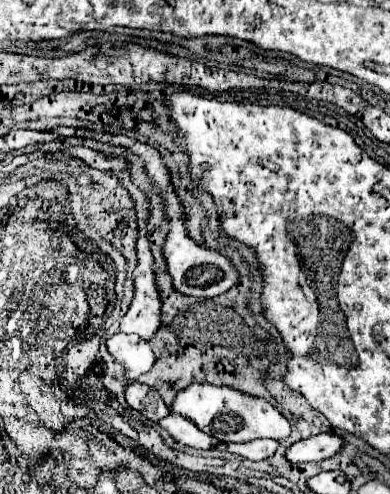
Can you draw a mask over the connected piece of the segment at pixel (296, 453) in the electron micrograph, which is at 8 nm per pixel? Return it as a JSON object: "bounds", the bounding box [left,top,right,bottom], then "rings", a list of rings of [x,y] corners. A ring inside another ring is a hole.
{"bounds":[285,432,343,464],"rings":[[[333,432],[327,434],[317,434],[317,436],[309,436],[305,440],[299,440],[295,444],[291,444],[285,452],[285,458],[291,464],[299,464],[299,462],[321,462],[329,456],[333,456],[335,452],[339,452],[343,446],[343,438],[335,436]]]}

